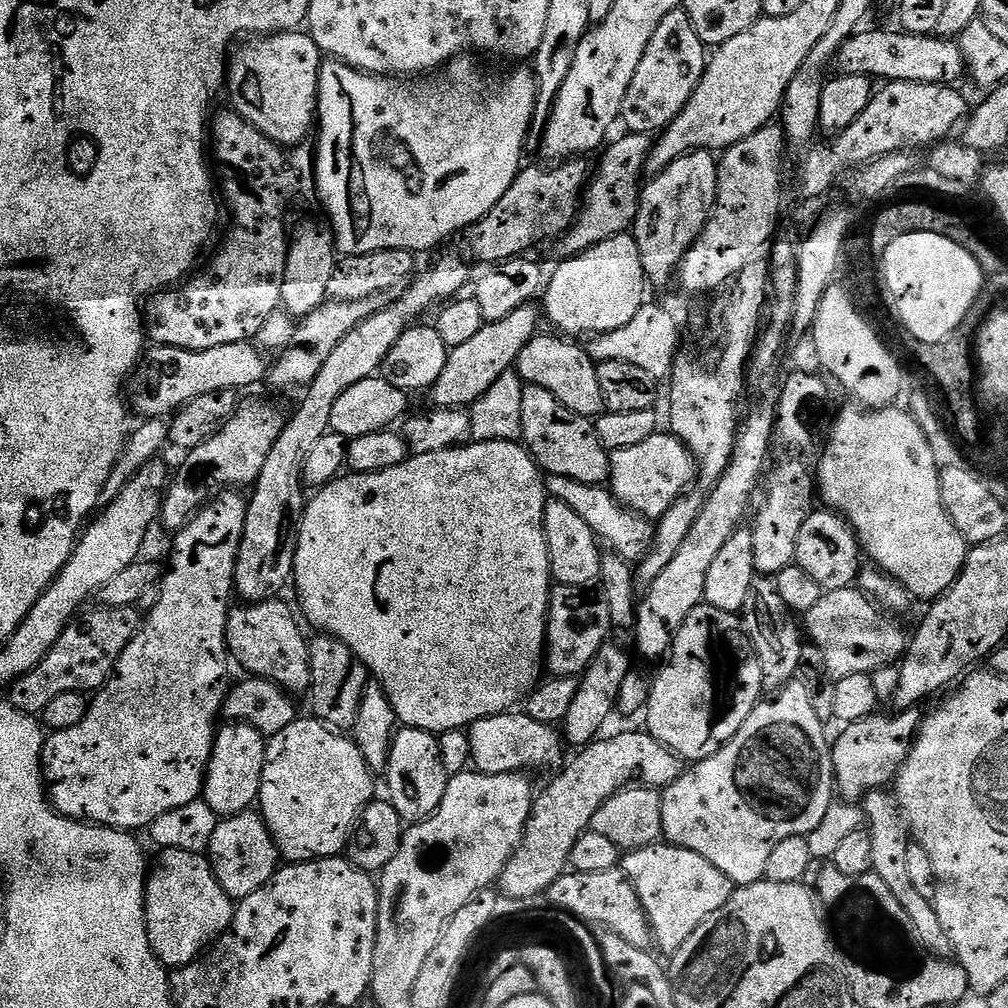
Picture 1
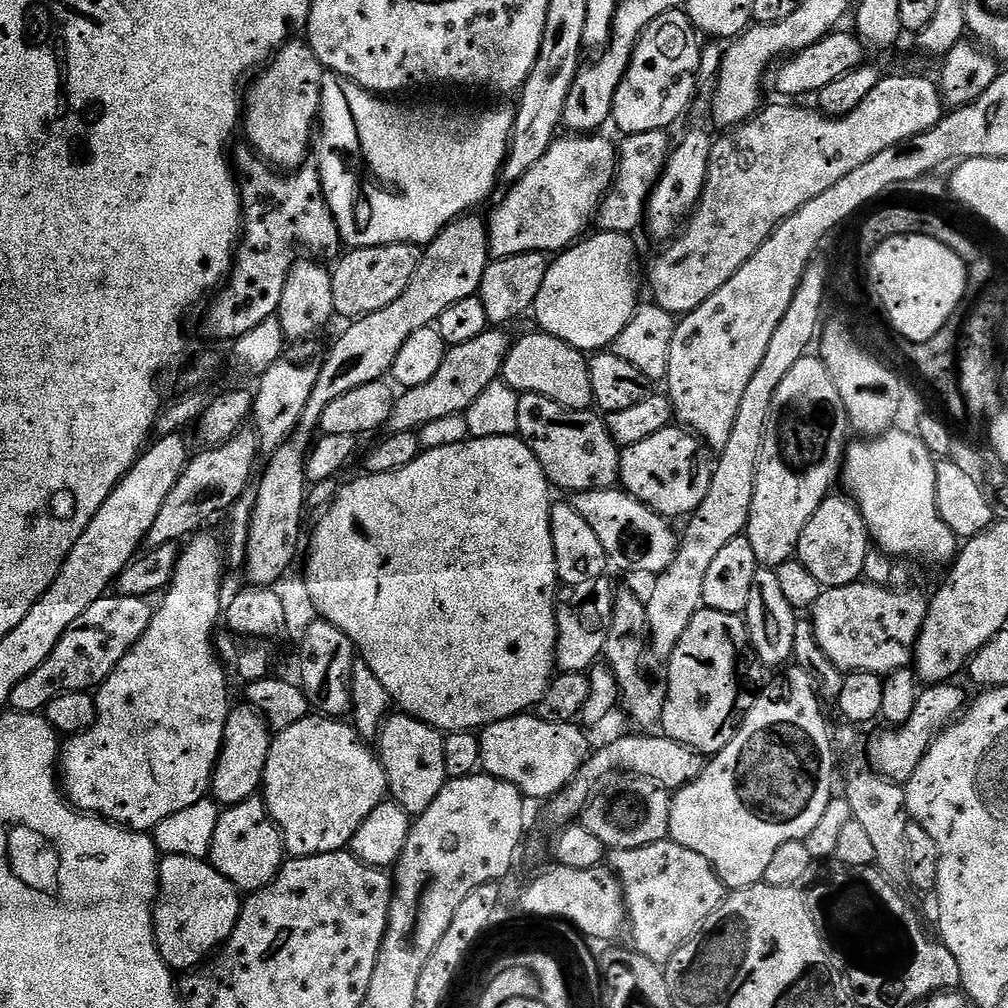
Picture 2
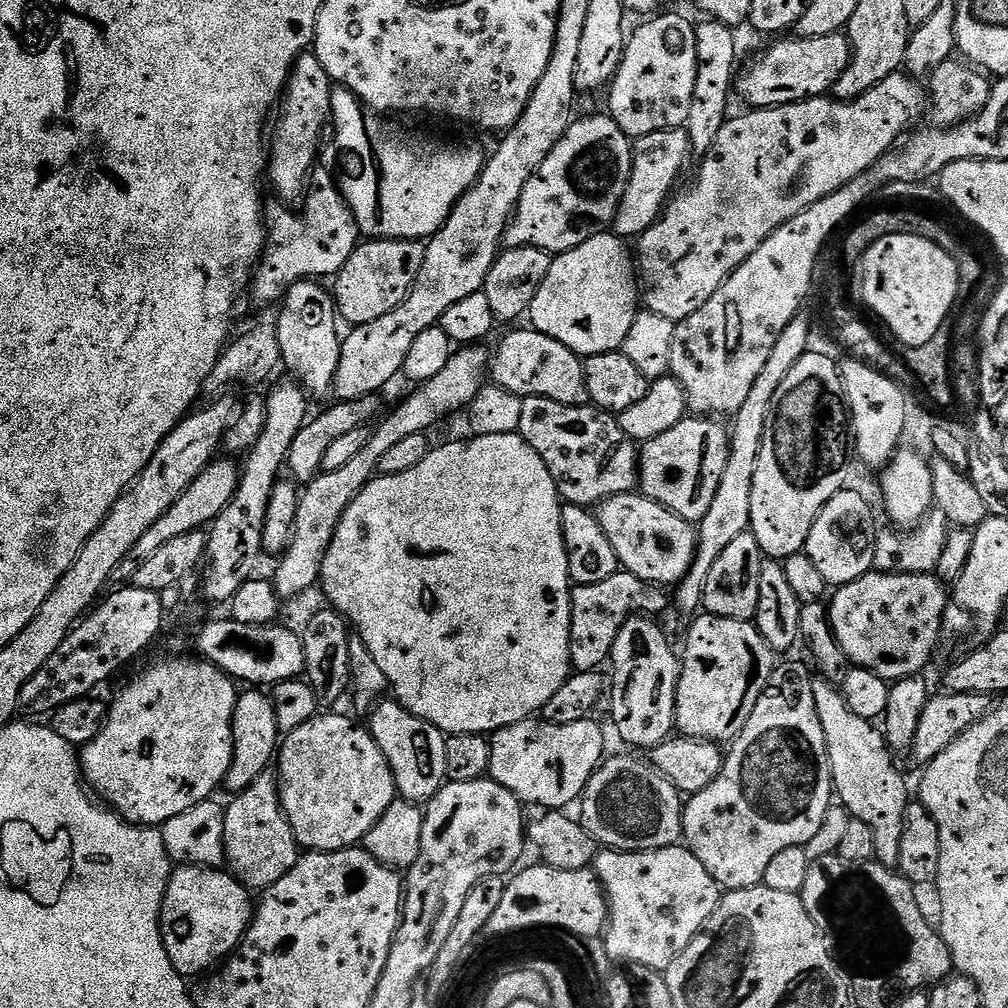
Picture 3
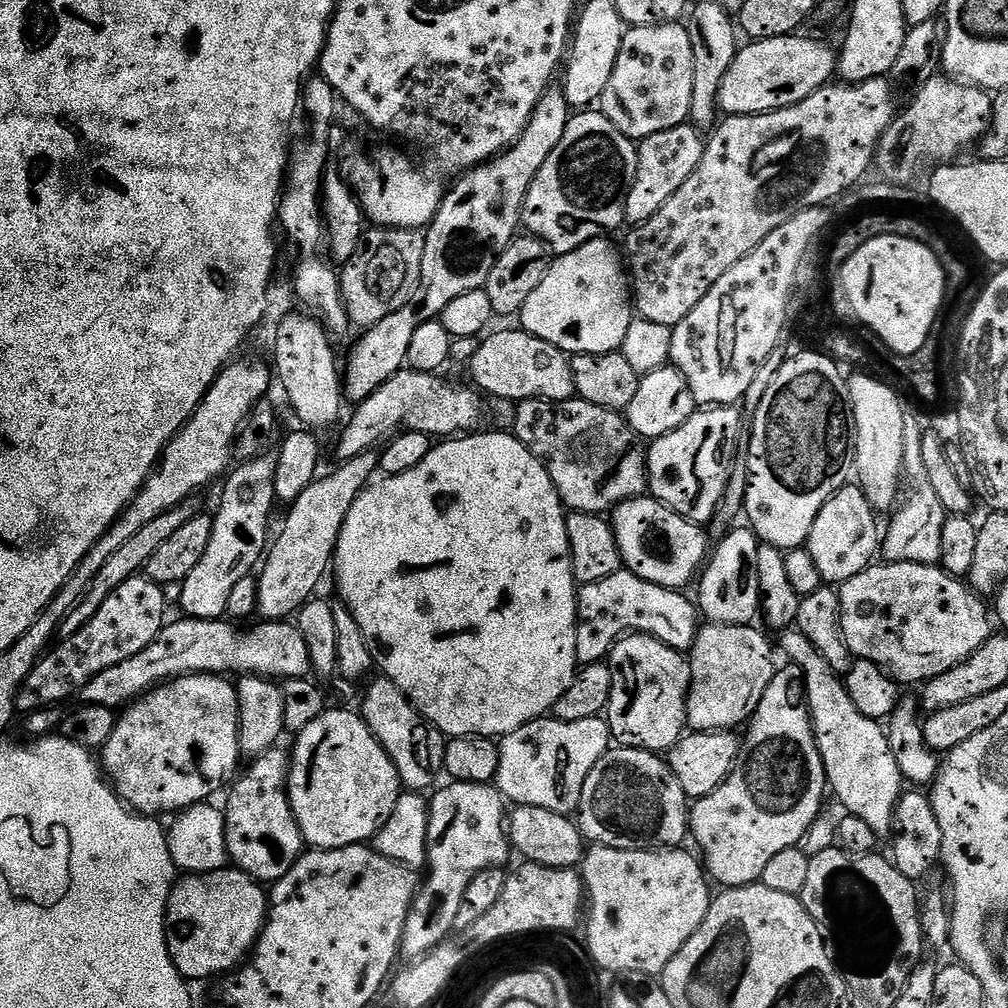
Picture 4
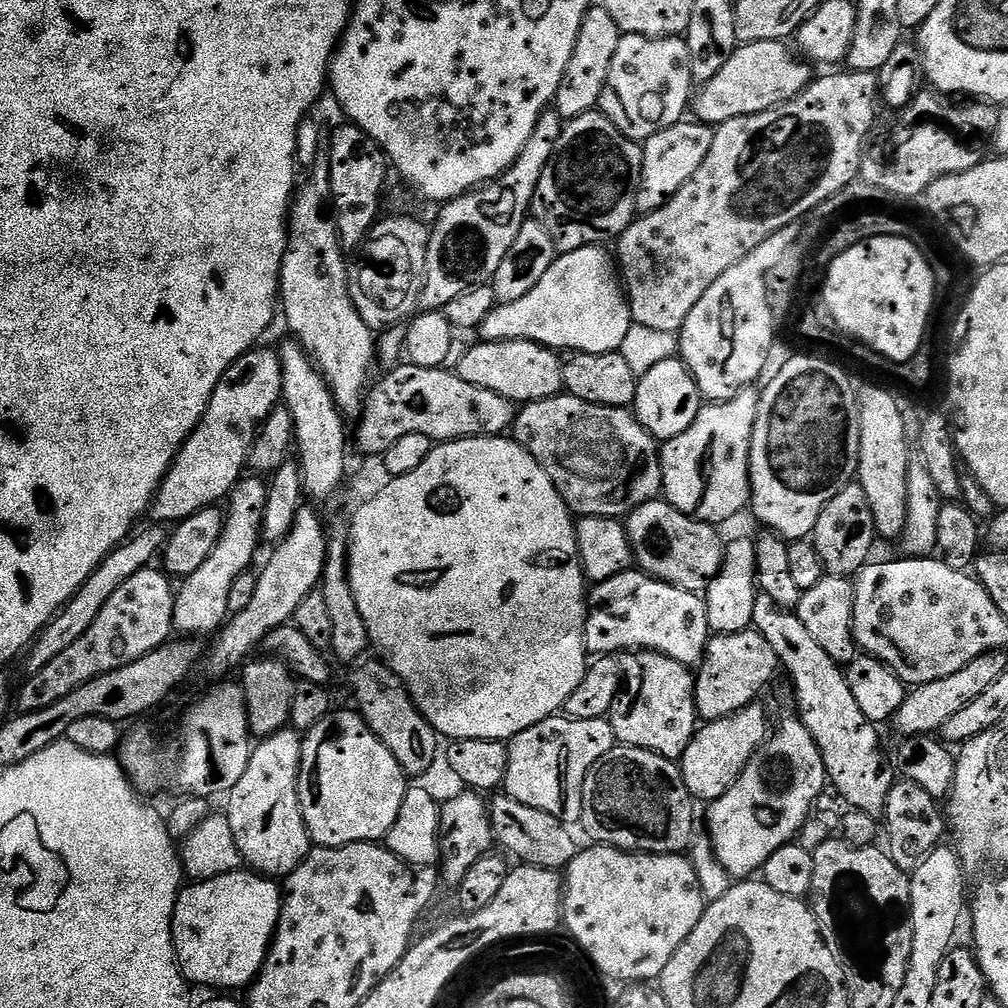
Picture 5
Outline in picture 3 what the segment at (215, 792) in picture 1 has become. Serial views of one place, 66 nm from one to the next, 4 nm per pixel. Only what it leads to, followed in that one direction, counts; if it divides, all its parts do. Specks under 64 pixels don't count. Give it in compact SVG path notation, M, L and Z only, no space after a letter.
M264 690L241 691L236 697L236 705L234 706L234 718L232 719L232 761L224 779L223 787L225 789L229 788L229 793L232 794L246 790L246 786L250 786L250 782L254 782L254 778L258 778L262 773L269 771L270 765L268 763L271 760L273 763L281 740L282 733L278 726L278 718L272 705L271 695Z

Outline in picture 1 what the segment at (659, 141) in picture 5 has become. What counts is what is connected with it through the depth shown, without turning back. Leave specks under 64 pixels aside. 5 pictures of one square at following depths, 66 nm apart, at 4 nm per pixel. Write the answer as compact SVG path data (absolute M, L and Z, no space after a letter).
M628 132L623 135L616 141L613 139L599 153L600 165L597 168L595 165L582 193L582 203L576 219L568 227L567 232L559 237L561 257L577 256L598 246L598 242L606 242L615 236L625 235L636 221L640 190L646 176L648 156L652 152L654 140L651 135L642 132Z

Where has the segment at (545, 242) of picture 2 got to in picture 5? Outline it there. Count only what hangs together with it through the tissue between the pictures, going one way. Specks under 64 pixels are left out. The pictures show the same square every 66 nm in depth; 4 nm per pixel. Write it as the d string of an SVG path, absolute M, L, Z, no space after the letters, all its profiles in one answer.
M599 110L587 112L565 123L558 146L554 146L554 154L546 162L546 170L542 170L530 209L534 219L542 222L550 238L554 238L557 253L607 245L607 240L615 241L631 226L637 215L636 191L640 189L643 157L643 147L621 134Z

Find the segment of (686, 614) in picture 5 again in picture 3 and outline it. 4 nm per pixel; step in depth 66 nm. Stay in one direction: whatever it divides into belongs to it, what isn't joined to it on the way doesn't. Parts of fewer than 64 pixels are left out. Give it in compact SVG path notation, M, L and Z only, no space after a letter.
M623 570L616 572L610 578L593 584L578 584L572 589L572 617L570 618L570 654L572 666L578 672L595 672L601 666L607 665L612 655L614 638L618 638L618 630L628 620L629 616L637 614L656 614L664 608L664 596L659 587L640 580L634 574Z

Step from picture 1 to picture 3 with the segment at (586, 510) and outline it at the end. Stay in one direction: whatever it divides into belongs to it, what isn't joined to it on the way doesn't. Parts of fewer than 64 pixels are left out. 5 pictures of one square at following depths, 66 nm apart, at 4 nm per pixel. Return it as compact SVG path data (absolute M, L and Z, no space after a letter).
M635 491L623 492L620 496L612 496L602 501L595 509L595 514L606 538L610 538L610 546L614 546L614 554L620 559L623 571L634 574L653 586L675 586L680 583L696 552L696 528L687 520L683 520L666 506L654 502L649 496L637 494Z

